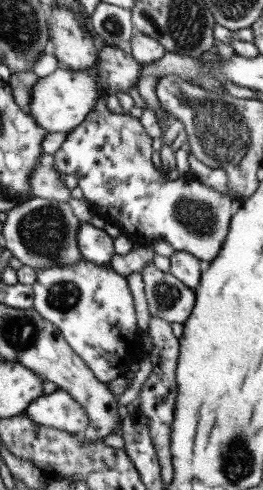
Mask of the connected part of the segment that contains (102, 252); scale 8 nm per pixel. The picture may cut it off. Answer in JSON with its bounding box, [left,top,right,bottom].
[76,223,115,266]

